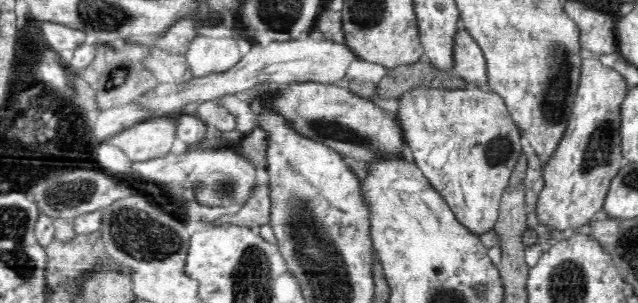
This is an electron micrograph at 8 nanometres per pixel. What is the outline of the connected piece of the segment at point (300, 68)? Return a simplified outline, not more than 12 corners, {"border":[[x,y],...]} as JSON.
{"border":[[316,29],[247,47],[224,73],[158,83],[156,116],[271,84],[336,84],[359,59]]}

